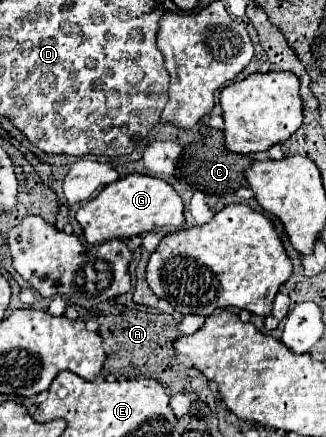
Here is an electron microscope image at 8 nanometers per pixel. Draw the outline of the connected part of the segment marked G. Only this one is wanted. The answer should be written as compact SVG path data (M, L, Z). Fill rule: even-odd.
M128 174L108 186L104 186L96 198L86 202L78 212L76 220L84 230L88 244L98 246L114 238L130 238L142 232L158 228L178 228L184 224L184 204L178 192L164 180L144 174Z

